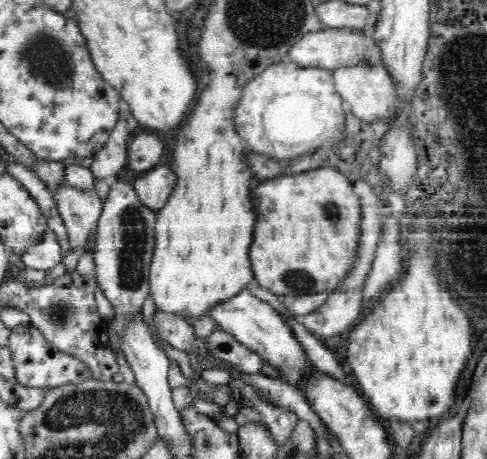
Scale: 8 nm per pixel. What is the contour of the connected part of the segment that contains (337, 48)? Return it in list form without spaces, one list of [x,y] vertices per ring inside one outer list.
[[[329,30],[328,32],[318,32],[318,34],[304,36],[300,42],[292,46],[288,53],[288,61],[292,61],[302,68],[320,68],[332,71],[335,68],[352,65],[356,60],[362,60],[362,58],[370,56],[373,57],[375,62],[381,64],[378,46],[374,44],[370,36],[357,36],[357,34],[340,32],[340,30]]]

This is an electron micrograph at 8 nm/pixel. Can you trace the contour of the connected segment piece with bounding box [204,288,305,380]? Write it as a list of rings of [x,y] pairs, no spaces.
[[[244,288],[230,298],[216,300],[204,314],[214,320],[216,327],[229,332],[238,339],[238,342],[260,355],[263,360],[283,372],[285,376],[291,380],[298,378],[298,372],[302,370],[302,366],[305,366],[304,353],[302,353],[300,345],[292,337],[290,329],[282,323],[280,315],[276,315],[276,310],[265,301],[252,295],[249,290]]]

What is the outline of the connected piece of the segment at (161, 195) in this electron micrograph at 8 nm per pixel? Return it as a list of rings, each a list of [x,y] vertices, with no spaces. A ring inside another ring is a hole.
[[[156,165],[142,177],[137,178],[132,185],[140,205],[157,214],[161,208],[164,208],[174,188],[174,182],[176,177],[172,175],[172,169],[168,165]]]

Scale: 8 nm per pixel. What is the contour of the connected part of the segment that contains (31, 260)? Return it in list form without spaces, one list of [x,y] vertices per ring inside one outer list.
[[[47,228],[36,246],[26,250],[21,258],[27,268],[50,270],[62,260],[62,243],[55,230]]]

